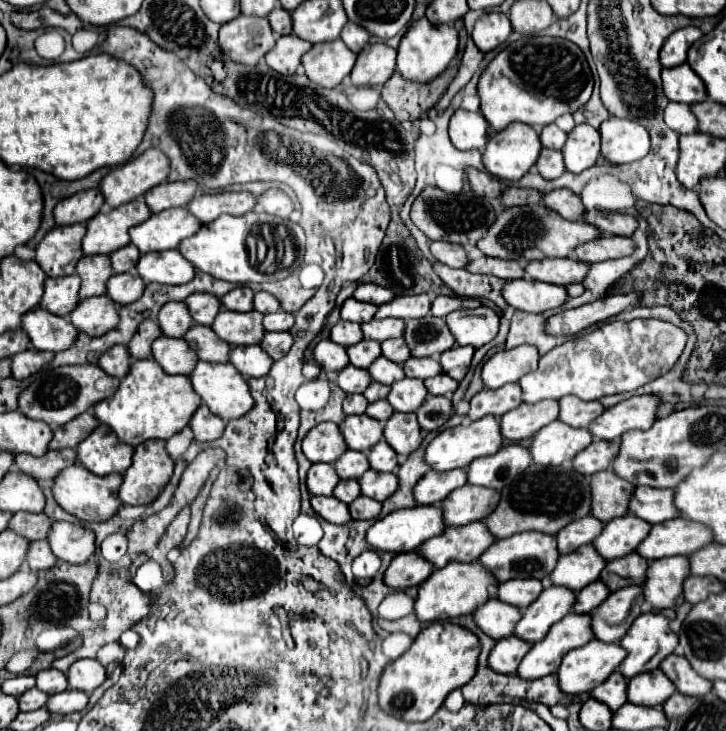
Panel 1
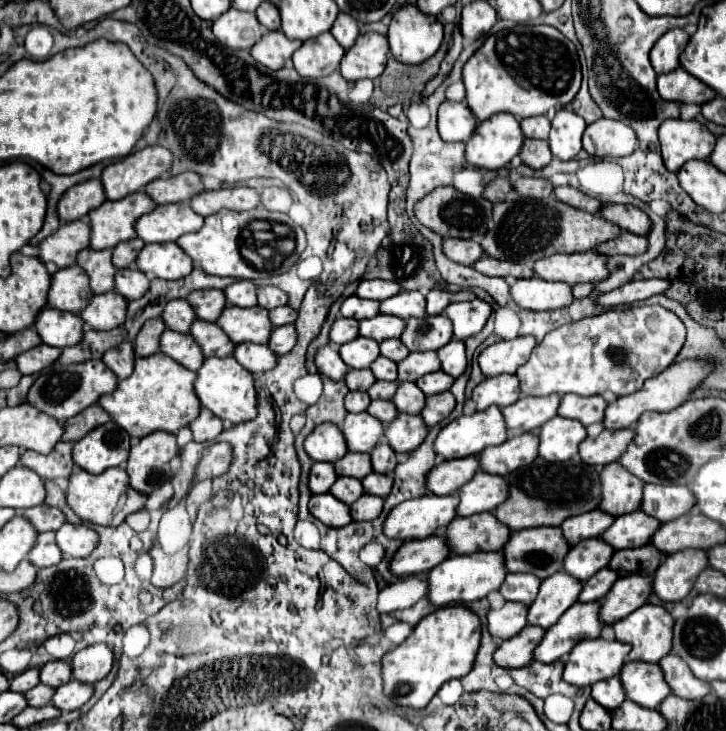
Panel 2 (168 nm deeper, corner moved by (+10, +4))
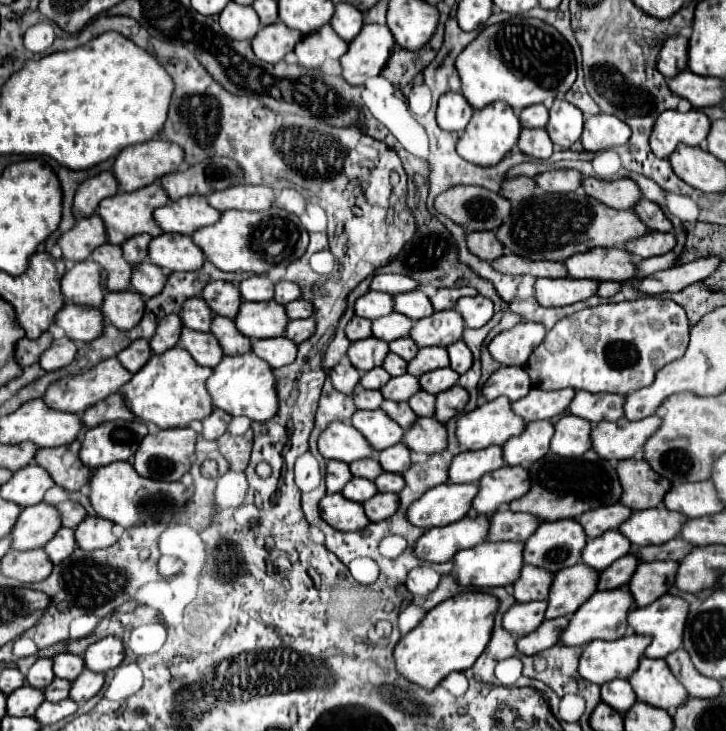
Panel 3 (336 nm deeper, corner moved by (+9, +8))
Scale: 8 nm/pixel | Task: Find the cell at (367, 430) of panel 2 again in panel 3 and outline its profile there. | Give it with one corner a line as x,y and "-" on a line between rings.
381,409
355,411
351,423
375,451
381,451
401,441
401,427
391,417
387,417

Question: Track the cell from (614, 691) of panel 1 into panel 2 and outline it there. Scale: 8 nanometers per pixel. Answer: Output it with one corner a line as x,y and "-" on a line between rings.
612,677
612,679
598,681
596,685
592,685
592,699
598,701
608,711
614,711
622,705
622,701
626,699
626,693
620,679

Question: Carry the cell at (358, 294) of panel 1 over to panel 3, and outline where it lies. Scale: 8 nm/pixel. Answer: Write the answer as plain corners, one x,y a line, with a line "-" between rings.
375,275
371,281
373,291
383,291
389,295
413,291
417,287
419,287
417,281
413,281
411,277
405,277
405,275

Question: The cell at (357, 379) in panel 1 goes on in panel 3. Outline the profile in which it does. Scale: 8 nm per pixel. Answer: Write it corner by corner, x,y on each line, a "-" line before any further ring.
373,367
371,371
367,371
367,373
361,375
361,381
359,381
359,383
361,383
365,389
379,389
379,387
385,385
385,381
389,381
389,379
391,379
391,375
385,373
383,367

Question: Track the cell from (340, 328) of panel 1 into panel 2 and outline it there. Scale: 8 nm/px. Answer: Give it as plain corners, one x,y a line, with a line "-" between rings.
340,317
340,319
336,319
336,323
330,329
330,339
332,339
334,345
344,345
348,341
354,341
356,335
360,335
356,319

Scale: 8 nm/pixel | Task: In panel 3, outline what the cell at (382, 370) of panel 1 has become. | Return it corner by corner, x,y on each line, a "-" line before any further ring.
387,353
387,357
385,357
385,361
383,361
381,367
383,367
391,377
397,377
397,375
403,375
403,373
405,373
407,361
401,359
401,357
395,355
395,353

